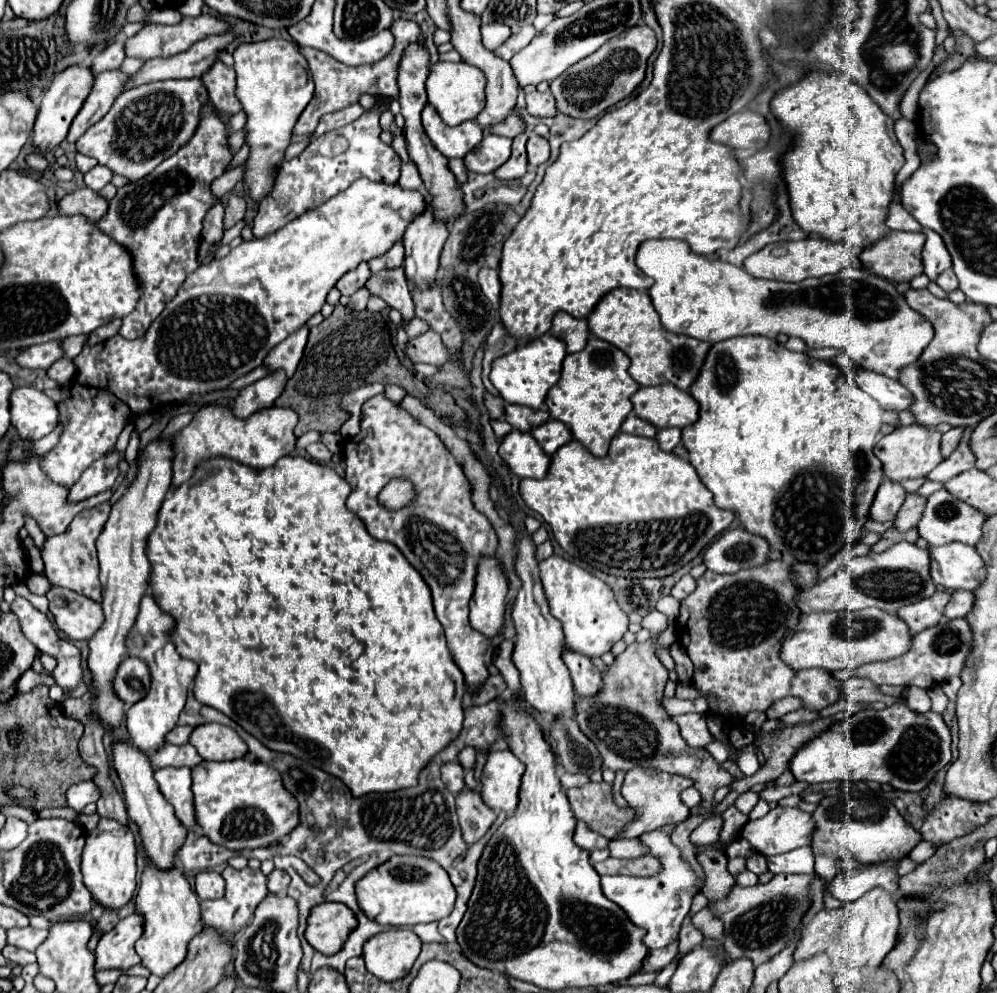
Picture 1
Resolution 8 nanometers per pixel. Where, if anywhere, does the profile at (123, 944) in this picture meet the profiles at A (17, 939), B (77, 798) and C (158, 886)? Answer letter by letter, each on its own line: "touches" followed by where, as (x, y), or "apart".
A: apart
B: apart
C: touches (140, 936)

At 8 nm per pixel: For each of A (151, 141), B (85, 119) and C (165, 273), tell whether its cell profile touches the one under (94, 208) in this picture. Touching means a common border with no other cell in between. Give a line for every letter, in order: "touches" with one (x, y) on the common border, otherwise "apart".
A: apart
B: apart
C: touches (106, 212)

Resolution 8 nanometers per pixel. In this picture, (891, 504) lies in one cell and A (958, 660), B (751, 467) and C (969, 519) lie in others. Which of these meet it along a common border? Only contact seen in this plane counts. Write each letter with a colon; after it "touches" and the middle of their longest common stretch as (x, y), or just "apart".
A: apart
B: touches (874, 497)
C: apart

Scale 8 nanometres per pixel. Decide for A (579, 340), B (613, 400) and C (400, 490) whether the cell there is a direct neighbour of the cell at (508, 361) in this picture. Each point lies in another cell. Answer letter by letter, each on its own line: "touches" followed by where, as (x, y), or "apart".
A: touches (560, 339)
B: touches (556, 382)
C: apart

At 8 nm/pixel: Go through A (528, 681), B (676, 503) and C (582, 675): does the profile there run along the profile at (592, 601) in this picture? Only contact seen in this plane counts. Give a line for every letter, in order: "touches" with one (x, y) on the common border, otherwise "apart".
A: touches (548, 606)
B: touches (573, 560)
C: touches (578, 653)

